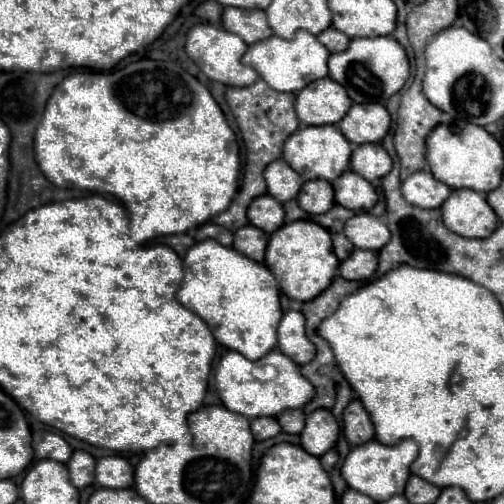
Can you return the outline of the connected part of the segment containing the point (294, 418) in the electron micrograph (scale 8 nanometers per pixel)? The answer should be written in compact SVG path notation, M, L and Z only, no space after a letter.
M284 410L280 416L278 416L278 424L282 426L284 432L290 432L290 434L300 434L302 432L302 426L304 426L304 412L302 410Z

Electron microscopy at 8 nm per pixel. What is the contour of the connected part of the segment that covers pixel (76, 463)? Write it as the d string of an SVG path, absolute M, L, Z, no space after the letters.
M74 450L68 462L68 470L70 470L70 480L74 482L76 488L82 488L94 482L94 462L96 460L88 452Z

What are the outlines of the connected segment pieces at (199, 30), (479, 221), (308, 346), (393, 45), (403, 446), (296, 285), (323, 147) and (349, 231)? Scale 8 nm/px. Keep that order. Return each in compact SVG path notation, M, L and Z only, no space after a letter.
M208 22L206 24L196 24L188 32L184 48L186 48L186 54L200 66L200 70L216 82L222 82L226 86L244 88L244 86L250 86L258 80L258 72L250 70L250 66L242 64L242 54L246 54L248 44L242 42L242 38L238 38L238 34L230 34L222 28L216 28L212 24L208 24Z
M452 190L442 204L442 218L448 230L466 238L486 238L498 226L498 216L476 190Z
M288 310L278 324L278 350L290 356L298 366L310 362L316 346L306 338L304 316L298 310Z
M374 36L374 38L352 38L344 52L330 54L328 58L330 78L342 84L352 102L370 104L386 100L396 94L410 76L410 64L406 50L400 42L394 42L394 36Z
M406 438L394 446L384 446L378 440L370 440L362 446L352 448L352 452L346 456L340 472L350 488L354 488L362 494L368 494L370 498L380 502L380 500L386 500L394 494L404 492L406 480L410 476L410 464L414 462L416 454L418 454L418 444L410 438Z
M296 220L296 222L284 222L278 230L274 230L274 234L270 234L264 264L276 274L280 288L290 298L306 302L316 298L332 282L340 262L334 256L332 238L326 228L310 220Z
M334 124L322 126L300 126L286 142L284 142L284 160L292 166L304 180L322 178L334 182L338 174L342 174L350 164L352 146L346 142L346 136Z
M368 212L354 214L344 228L350 242L364 250L380 250L390 240L390 230L384 222Z

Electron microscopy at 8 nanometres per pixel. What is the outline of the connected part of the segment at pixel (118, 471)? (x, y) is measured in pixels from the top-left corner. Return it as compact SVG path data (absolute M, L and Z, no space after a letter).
M119 454L104 456L96 462L95 482L97 486L122 489L133 482L133 467Z

